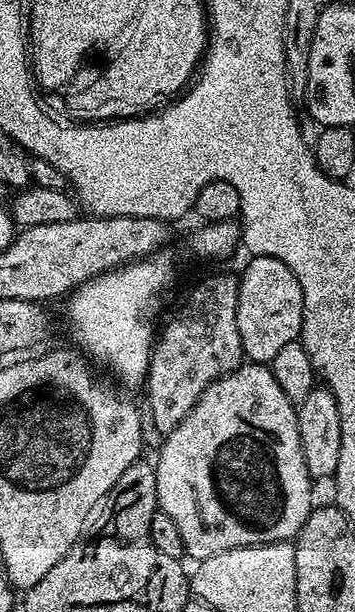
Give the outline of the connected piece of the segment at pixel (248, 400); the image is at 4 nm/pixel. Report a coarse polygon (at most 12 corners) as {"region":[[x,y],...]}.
{"region":[[265,364],[215,380],[155,458],[194,560],[296,539],[314,479]]}

